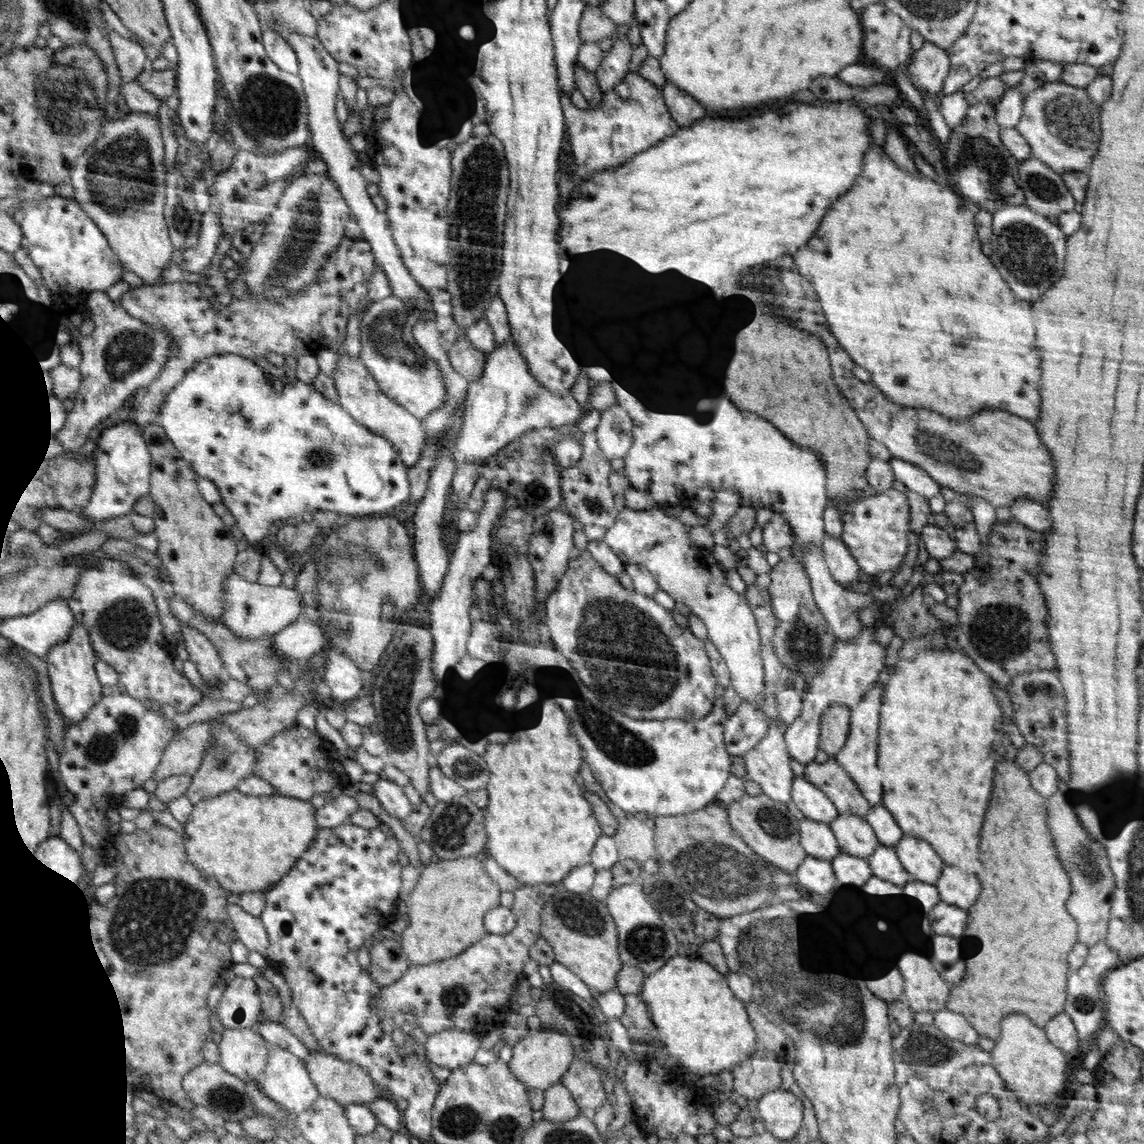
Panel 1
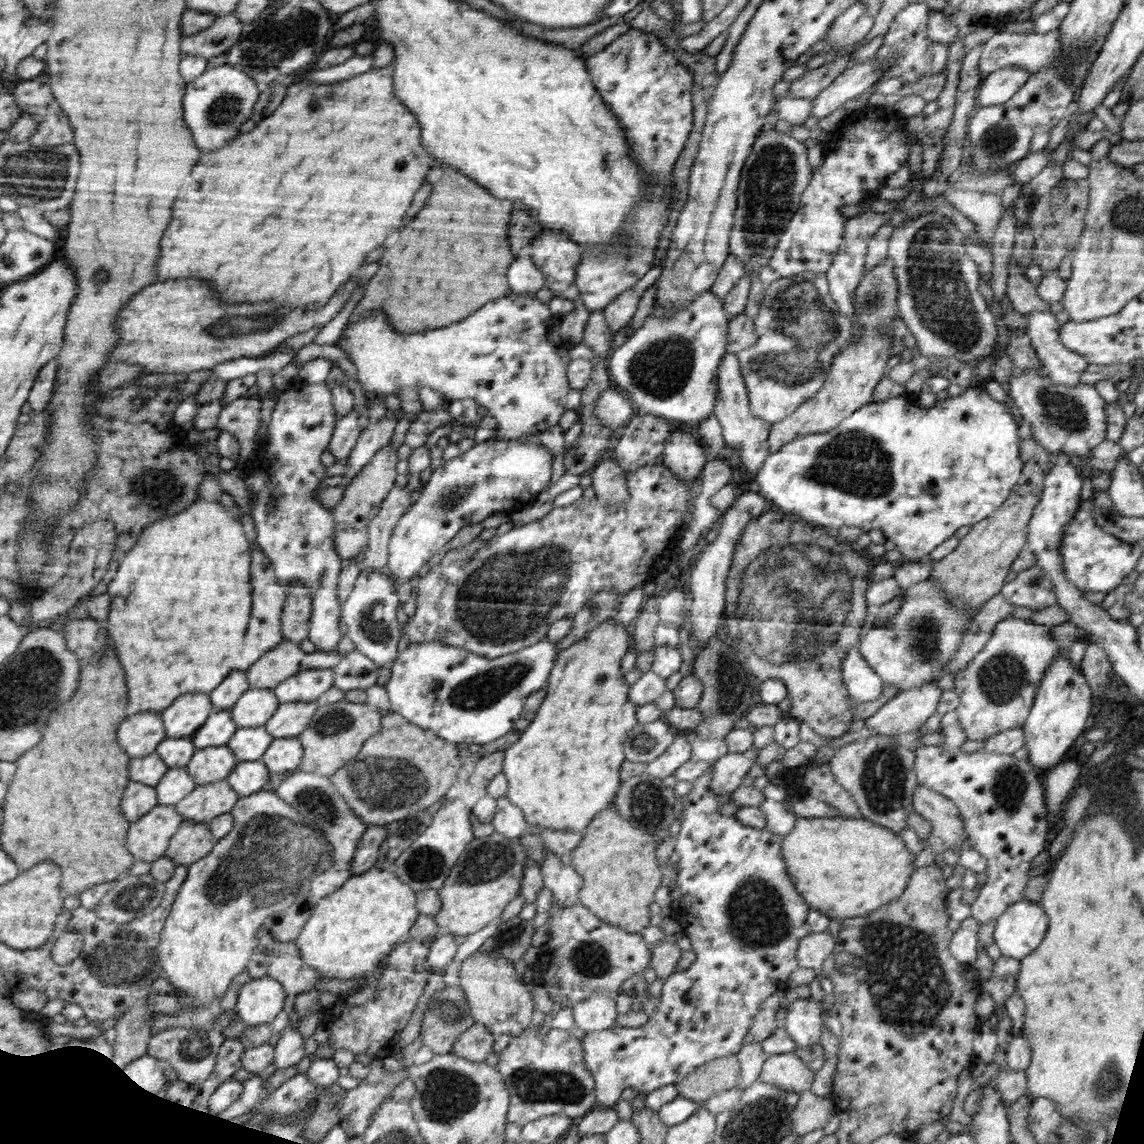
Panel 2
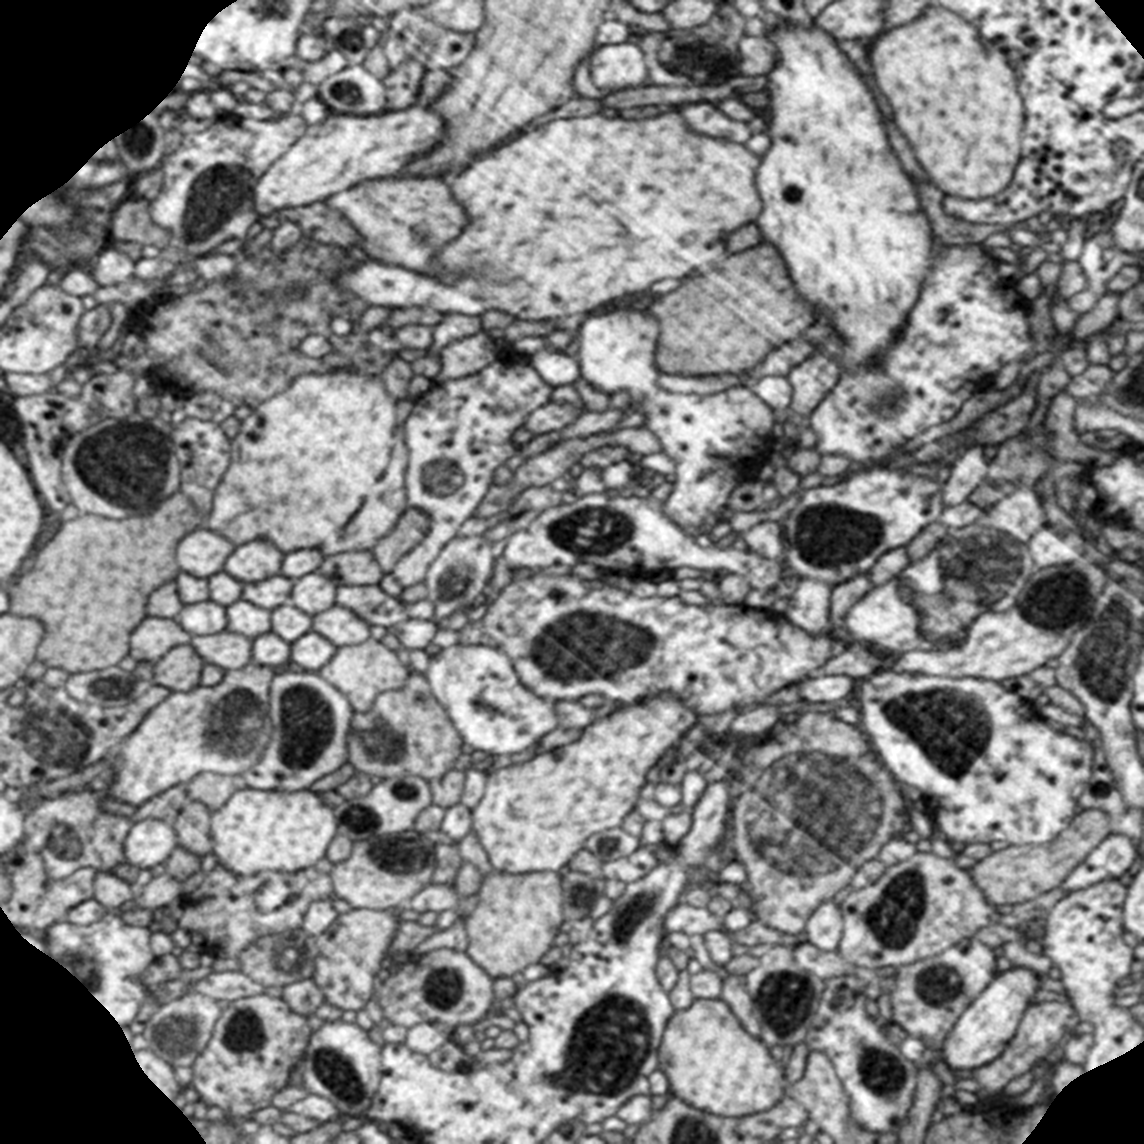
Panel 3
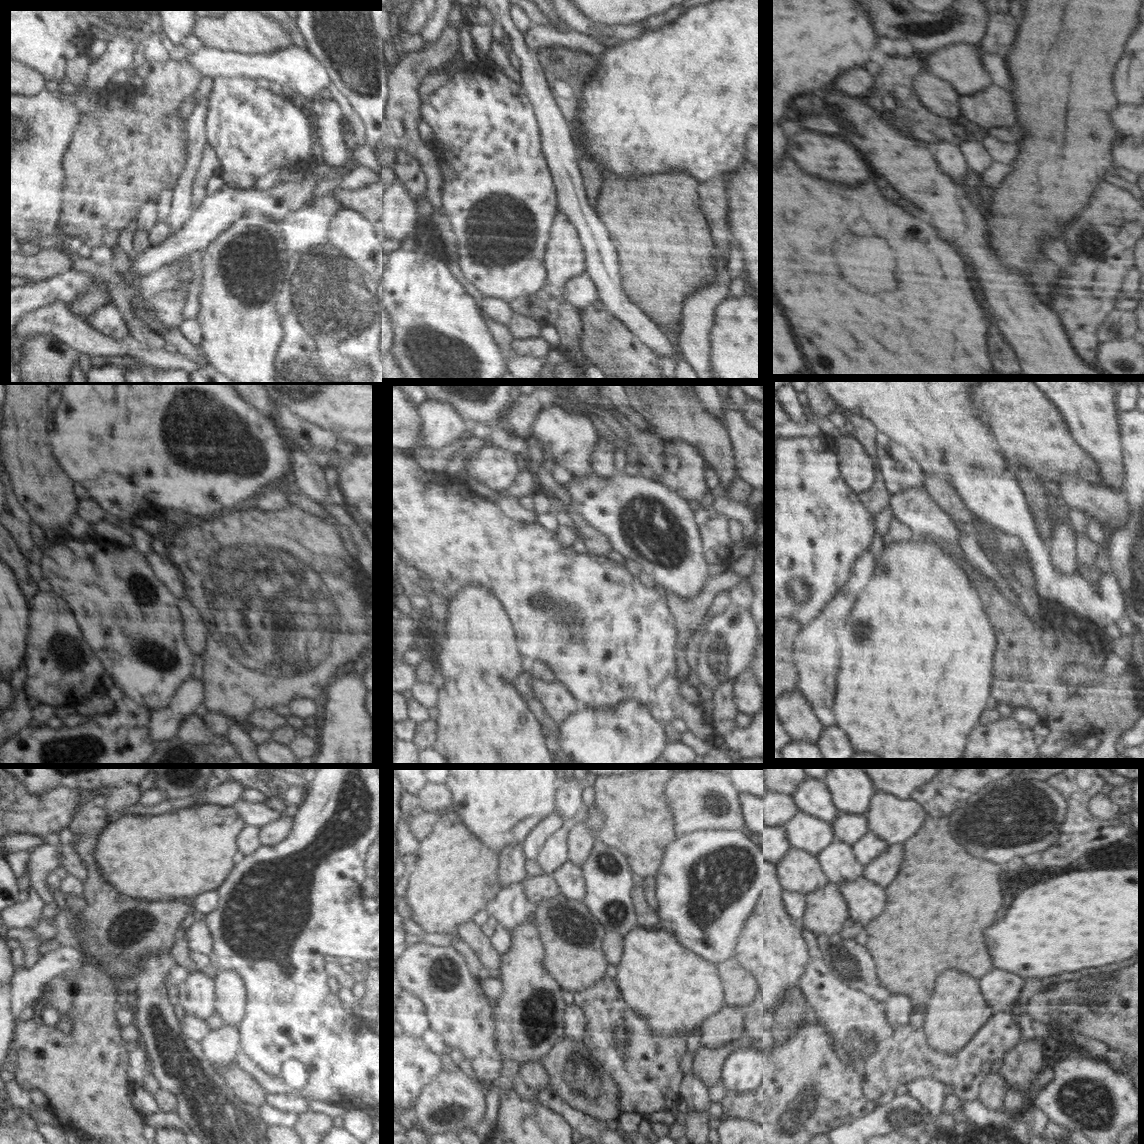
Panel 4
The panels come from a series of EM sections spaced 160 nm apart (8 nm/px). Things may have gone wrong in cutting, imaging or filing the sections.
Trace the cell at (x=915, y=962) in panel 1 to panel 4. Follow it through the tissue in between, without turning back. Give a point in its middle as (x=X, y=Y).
(x=864, y=899)

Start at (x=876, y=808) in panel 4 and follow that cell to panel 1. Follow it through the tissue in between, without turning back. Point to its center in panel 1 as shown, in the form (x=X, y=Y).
(x=956, y=888)

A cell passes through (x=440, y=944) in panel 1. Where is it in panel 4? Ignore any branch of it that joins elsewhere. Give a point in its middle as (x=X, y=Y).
(x=454, y=879)

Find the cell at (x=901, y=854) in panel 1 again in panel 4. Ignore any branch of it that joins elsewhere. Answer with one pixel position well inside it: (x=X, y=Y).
(x=849, y=791)

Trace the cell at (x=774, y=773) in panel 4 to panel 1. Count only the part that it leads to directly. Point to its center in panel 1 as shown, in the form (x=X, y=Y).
(x=854, y=838)

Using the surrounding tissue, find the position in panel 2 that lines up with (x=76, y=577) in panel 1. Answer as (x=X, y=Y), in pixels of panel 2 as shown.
(x=1070, y=652)

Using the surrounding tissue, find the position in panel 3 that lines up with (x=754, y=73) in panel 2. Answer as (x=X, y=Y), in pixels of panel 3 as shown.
(x=1075, y=352)

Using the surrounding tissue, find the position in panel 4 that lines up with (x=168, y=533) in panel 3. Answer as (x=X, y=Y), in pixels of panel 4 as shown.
(x=931, y=831)

